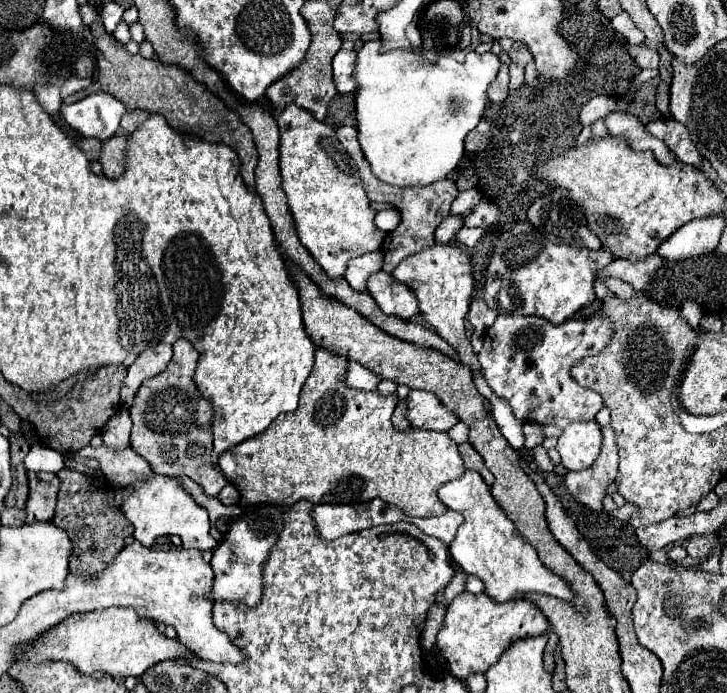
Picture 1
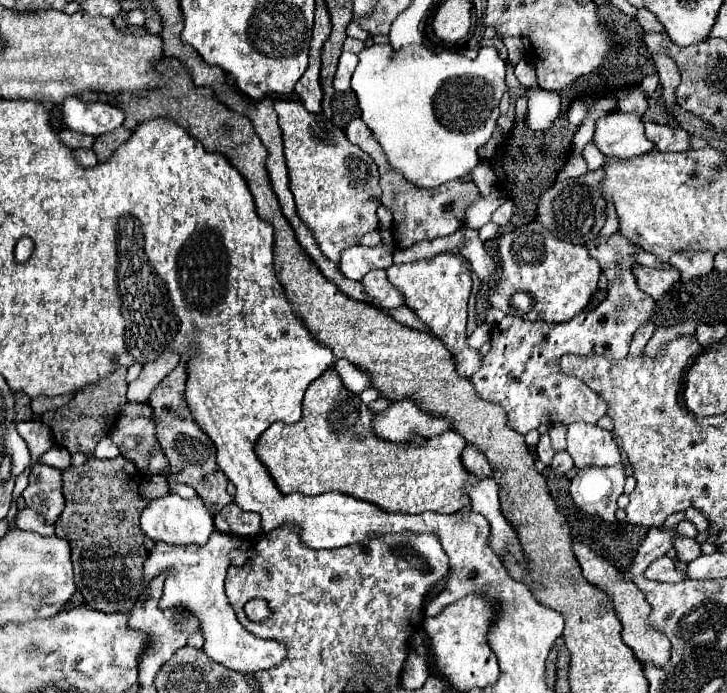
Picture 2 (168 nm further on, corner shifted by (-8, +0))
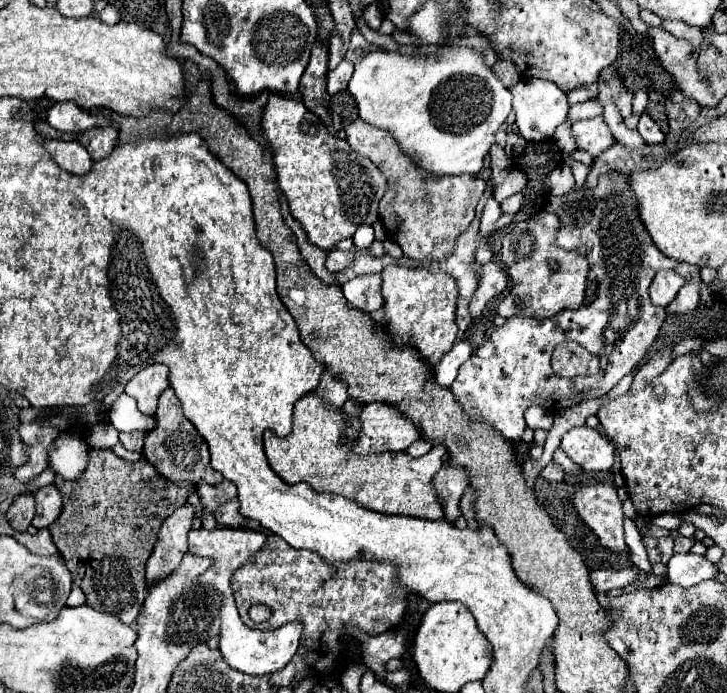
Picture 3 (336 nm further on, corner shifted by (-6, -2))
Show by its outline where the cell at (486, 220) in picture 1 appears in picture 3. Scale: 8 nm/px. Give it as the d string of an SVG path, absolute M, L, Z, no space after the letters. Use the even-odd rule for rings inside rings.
M515 193L515 195L507 197L507 199L501 203L501 209L503 209L503 213L511 213L511 215L513 215L513 213L519 211L521 203L523 203L523 193Z

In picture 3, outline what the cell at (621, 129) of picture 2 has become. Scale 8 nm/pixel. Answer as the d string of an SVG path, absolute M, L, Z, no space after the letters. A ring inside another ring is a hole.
M601 115L595 119L577 121L577 123L573 123L571 129L573 129L573 139L577 143L577 149L587 151L591 157L597 157L599 153L607 151L615 143L613 135Z

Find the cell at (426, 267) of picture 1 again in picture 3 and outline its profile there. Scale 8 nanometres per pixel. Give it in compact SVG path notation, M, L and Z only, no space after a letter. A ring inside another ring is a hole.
M387 265L383 277L383 311L387 319L387 333L399 347L415 347L429 365L437 365L449 351L457 337L455 305L457 285L447 273L431 273L429 269L411 269L401 265Z

